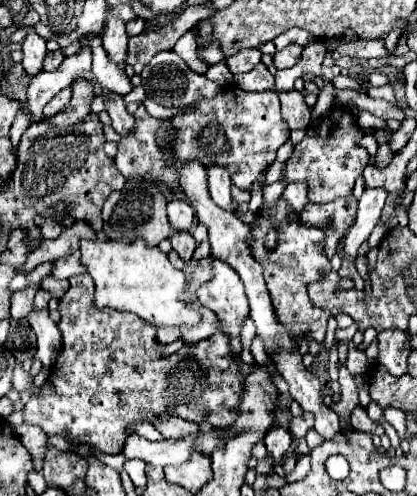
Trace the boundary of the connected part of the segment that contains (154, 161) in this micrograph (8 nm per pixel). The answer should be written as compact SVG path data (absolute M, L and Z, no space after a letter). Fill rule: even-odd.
M140 104L136 114L136 128L134 132L130 132L128 136L124 136L118 144L118 154L114 158L116 162L116 168L120 170L120 174L124 178L130 178L130 176L140 176L140 178L148 178L150 182L156 182L156 184L166 184L166 186L172 186L172 188L178 188L178 176L176 172L172 172L166 162L164 162L164 150L156 146L156 130L160 126L160 120L158 118L152 118L148 116L148 112L144 110L144 106Z

